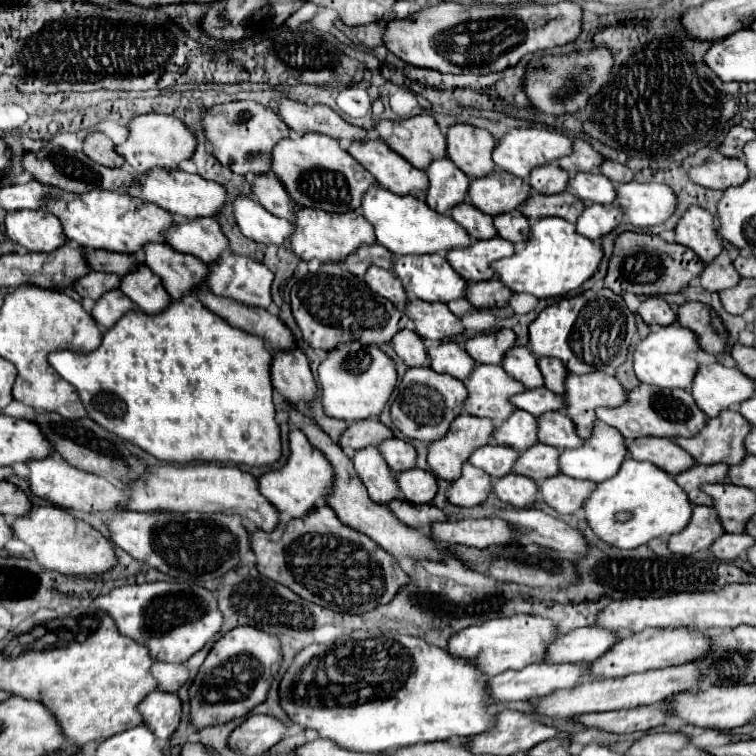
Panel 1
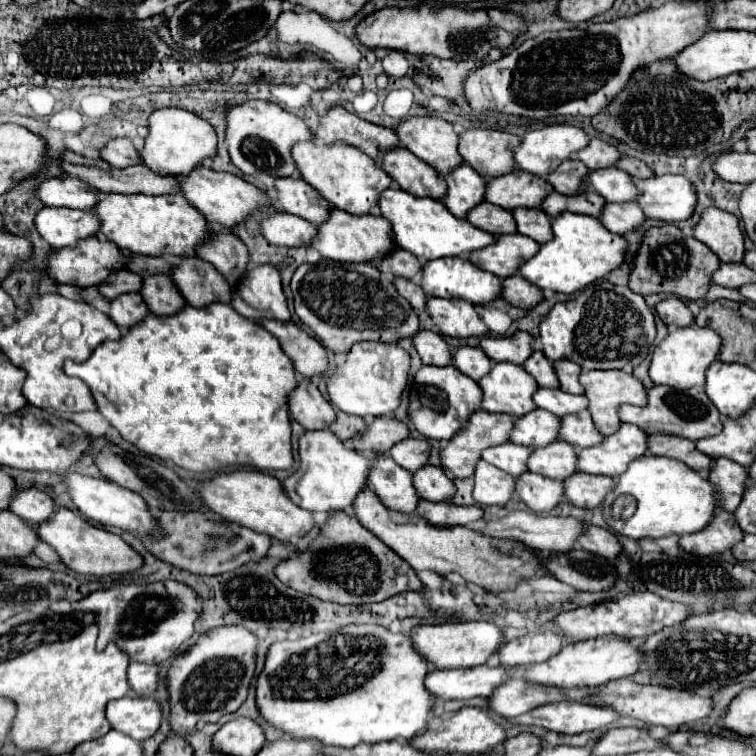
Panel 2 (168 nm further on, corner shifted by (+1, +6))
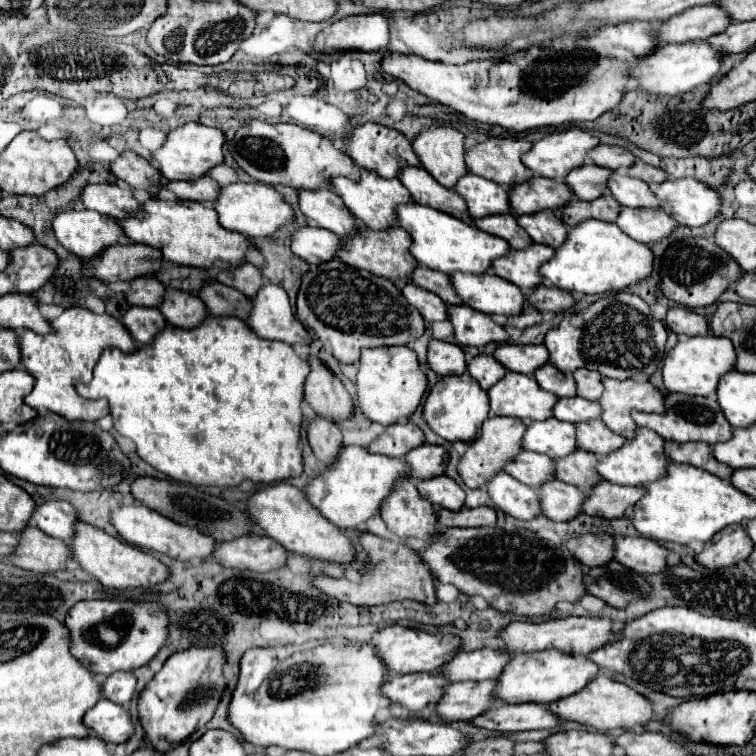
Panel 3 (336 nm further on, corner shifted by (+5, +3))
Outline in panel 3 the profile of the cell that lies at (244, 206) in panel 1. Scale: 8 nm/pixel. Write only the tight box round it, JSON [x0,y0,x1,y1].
[291,226,341,264]

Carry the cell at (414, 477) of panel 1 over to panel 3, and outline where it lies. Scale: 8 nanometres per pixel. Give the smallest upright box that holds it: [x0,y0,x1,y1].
[417,474,465,512]

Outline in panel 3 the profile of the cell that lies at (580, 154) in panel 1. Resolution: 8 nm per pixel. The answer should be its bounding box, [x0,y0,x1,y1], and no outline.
[589,144,637,170]

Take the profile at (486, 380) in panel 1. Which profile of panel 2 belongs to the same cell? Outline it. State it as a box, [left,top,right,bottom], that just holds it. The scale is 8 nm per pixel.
[477,363,537,417]

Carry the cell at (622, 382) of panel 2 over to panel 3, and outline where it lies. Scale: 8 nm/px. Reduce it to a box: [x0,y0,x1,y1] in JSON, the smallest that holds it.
[599,378,665,440]

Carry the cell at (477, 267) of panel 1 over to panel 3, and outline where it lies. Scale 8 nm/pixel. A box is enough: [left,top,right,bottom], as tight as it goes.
[491,244,555,294]

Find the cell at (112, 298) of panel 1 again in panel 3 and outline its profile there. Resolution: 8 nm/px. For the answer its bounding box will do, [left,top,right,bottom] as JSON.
[123,306,167,344]

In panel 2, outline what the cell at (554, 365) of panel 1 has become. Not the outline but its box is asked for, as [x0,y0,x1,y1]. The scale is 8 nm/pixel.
[553,359,583,393]

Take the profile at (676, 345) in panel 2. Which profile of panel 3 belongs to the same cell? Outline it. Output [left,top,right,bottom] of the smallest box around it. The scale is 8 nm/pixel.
[663,336,737,396]

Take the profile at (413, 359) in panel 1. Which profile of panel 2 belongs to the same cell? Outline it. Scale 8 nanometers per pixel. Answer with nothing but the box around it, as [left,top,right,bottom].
[413,331,451,367]

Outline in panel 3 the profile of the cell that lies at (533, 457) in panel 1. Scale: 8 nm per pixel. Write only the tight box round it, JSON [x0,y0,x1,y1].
[555,450,601,492]

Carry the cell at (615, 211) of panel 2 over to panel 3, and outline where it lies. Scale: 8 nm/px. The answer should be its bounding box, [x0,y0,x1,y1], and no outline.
[617,208,677,244]

